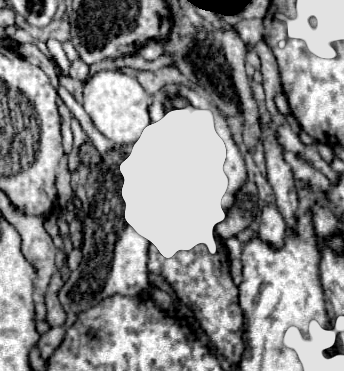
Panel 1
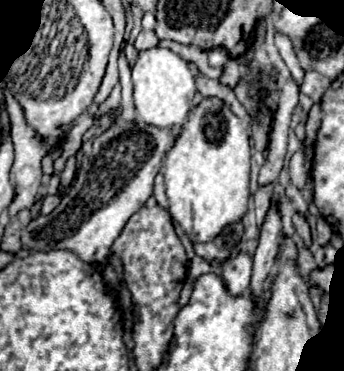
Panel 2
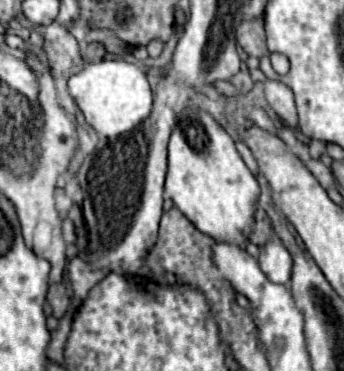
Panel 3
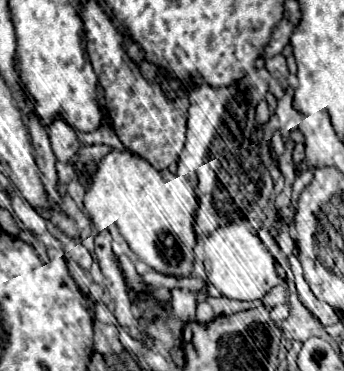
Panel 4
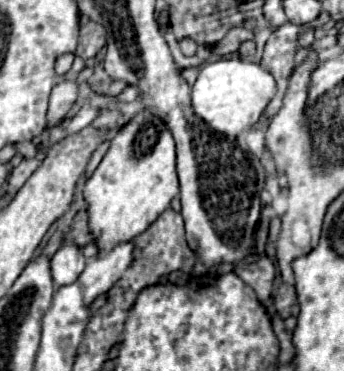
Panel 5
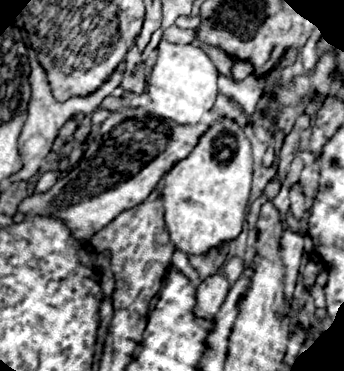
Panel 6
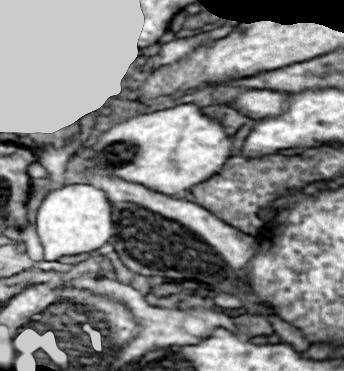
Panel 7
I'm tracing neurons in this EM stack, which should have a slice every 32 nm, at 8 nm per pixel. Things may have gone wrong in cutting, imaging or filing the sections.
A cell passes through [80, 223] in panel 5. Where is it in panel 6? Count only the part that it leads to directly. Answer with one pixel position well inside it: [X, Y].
[209, 264]

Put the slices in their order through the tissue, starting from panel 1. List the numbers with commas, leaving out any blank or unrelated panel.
1, 2, 4, 6, 7, 3, 5

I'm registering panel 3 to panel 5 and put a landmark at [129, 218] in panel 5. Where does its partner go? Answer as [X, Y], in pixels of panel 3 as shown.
[214, 218]

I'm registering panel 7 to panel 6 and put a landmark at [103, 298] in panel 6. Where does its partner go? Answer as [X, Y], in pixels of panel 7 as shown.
[303, 199]

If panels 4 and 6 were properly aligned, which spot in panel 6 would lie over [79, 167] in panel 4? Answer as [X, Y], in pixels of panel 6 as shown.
[220, 259]

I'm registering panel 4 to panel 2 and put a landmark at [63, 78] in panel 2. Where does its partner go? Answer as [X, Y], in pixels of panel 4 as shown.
[328, 221]

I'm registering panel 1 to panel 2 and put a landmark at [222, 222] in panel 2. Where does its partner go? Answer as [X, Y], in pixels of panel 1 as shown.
[233, 194]

